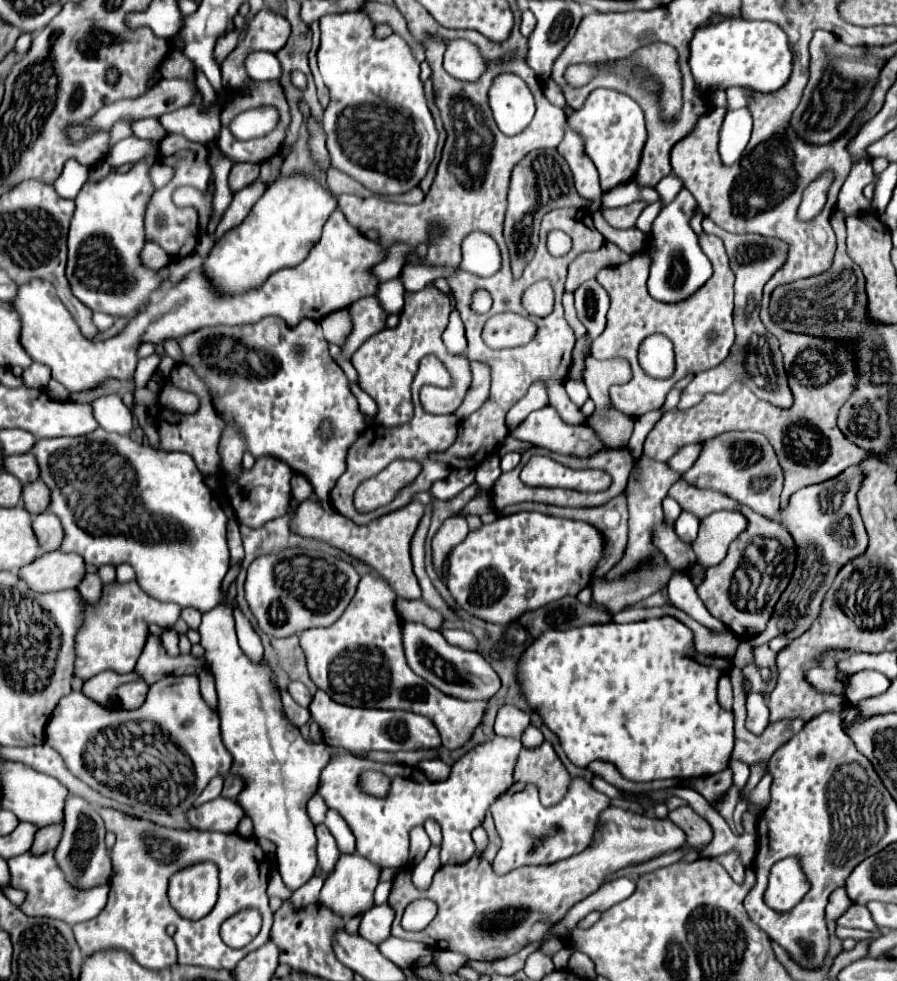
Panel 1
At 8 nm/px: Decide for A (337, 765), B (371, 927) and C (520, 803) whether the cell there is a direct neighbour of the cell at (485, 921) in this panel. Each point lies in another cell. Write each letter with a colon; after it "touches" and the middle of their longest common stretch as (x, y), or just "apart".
A: touches (474, 851)
B: touches (393, 918)
C: touches (556, 861)

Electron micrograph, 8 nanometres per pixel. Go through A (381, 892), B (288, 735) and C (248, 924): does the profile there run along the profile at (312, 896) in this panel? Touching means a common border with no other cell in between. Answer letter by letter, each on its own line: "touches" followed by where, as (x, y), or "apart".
A: apart
B: touches (304, 883)
C: apart

